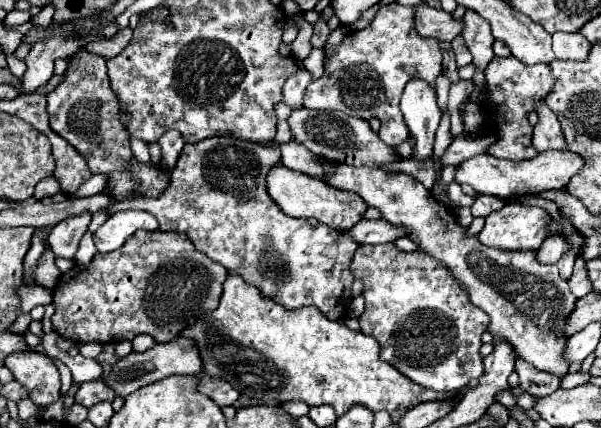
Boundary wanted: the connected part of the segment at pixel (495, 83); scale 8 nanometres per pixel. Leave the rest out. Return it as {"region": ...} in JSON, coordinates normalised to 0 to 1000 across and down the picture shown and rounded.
{"region":[[[824,131],[817,150],[807,164],[807,182],[814,196],[814,238],[810,238],[810,266],[817,271],[817,290],[827,308],[827,332],[810,350],[810,360],[844,374],[880,374],[894,364],[897,355],[884,336],[887,299],[877,280],[877,262],[890,257],[890,238],[913,220],[920,210],[920,173],[910,150],[890,150],[874,154],[857,131],[830,136]]]}

